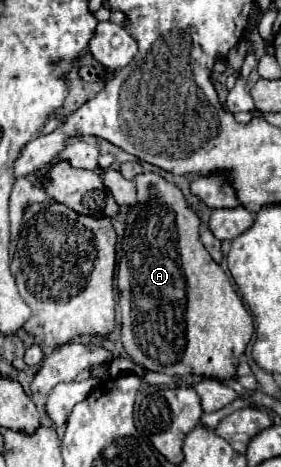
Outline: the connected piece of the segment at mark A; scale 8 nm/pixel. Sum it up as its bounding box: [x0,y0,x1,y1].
[118,172,254,378]

